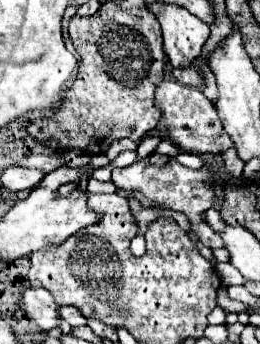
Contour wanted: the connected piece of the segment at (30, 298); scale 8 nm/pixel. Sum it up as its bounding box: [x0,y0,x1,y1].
[23,288,59,328]

